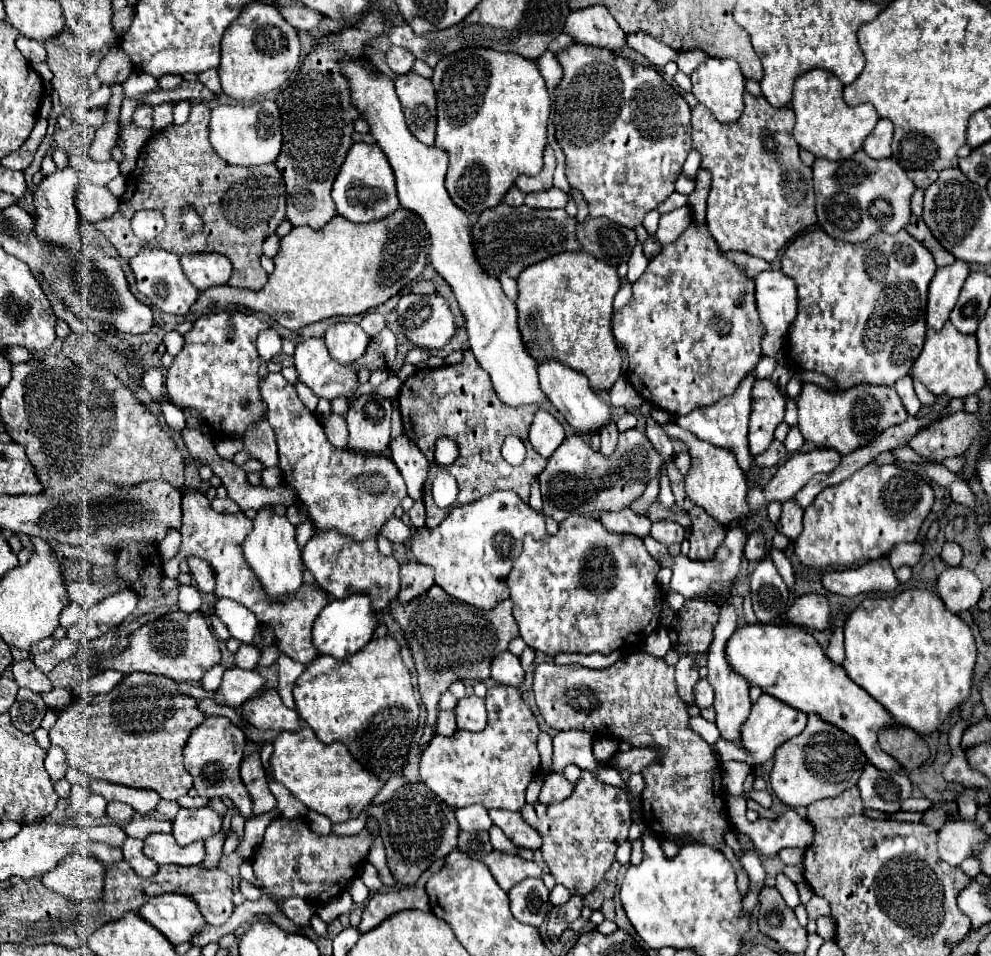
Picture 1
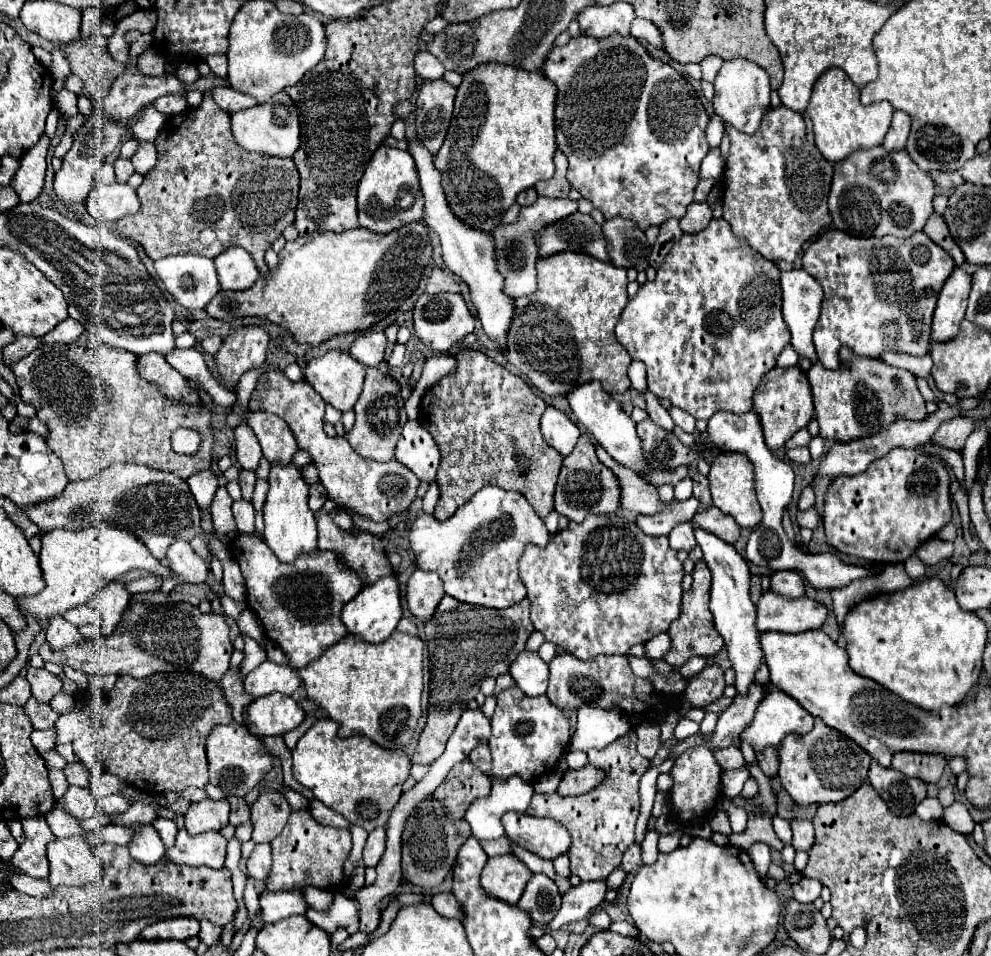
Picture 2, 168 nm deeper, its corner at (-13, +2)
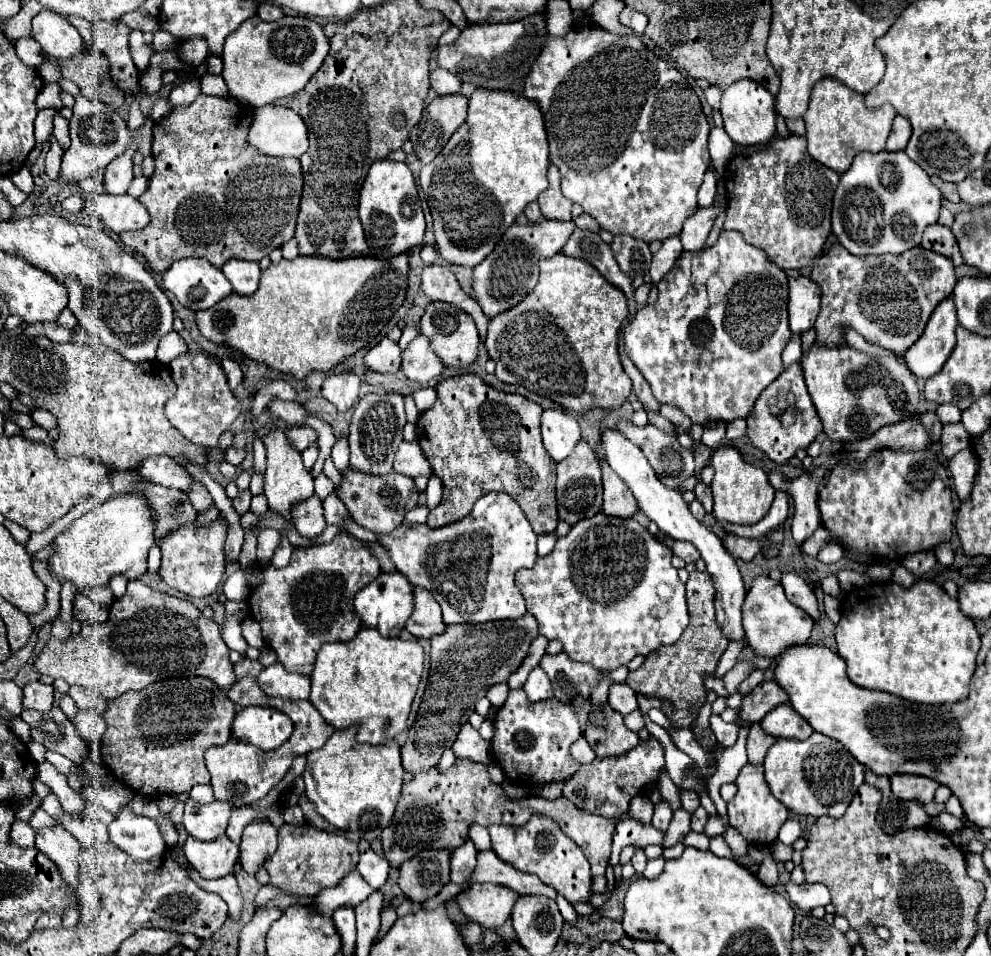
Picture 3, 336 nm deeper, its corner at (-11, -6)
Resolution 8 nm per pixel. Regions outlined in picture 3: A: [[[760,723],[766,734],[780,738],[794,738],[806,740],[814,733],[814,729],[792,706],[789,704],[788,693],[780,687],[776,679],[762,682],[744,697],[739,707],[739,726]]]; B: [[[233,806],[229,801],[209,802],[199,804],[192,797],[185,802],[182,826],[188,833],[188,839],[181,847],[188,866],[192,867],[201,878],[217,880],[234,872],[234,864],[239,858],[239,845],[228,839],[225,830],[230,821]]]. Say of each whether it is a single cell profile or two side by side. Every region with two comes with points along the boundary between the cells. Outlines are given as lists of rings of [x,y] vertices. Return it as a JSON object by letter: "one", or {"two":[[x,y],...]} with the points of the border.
{"A":{"two":[[788,703],[782,703],[774,707],[758,722]]},"B":{"two":[[224,833],[209,840],[188,835]]}}

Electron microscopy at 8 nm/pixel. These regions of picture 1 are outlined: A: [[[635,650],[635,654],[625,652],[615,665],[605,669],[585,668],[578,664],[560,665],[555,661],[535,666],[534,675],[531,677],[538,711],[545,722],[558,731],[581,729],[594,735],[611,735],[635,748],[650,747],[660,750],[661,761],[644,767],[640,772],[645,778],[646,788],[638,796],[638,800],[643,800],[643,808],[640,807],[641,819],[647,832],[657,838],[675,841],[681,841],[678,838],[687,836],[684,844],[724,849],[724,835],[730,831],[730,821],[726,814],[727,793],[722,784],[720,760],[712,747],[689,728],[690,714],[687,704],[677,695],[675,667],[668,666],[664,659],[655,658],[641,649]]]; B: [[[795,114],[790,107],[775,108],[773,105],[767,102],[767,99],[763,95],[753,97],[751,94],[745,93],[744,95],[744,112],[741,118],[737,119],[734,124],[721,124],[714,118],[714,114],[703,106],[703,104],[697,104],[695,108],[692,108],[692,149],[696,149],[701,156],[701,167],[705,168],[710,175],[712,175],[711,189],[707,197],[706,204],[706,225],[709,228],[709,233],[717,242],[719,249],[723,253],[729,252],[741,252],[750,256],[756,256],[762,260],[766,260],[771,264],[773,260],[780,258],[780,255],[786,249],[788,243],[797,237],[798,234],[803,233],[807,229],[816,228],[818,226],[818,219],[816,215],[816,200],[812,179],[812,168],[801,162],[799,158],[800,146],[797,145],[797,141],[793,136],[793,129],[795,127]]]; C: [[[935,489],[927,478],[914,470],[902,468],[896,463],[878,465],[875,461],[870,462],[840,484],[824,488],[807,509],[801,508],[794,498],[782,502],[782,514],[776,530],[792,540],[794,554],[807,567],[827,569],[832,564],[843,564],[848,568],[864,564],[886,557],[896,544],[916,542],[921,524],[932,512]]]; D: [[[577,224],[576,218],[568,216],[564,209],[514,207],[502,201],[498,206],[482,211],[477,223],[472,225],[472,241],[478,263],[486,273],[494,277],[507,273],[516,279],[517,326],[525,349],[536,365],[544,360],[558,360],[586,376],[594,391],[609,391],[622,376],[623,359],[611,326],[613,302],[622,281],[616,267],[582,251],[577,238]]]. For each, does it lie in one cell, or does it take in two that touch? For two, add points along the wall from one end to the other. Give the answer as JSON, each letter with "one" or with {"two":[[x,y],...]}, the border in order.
{"A":"one","B":"one","C":{"two":[[804,509],[801,531],[792,541]]},"D":{"two":[[581,251],[561,251],[555,255],[547,256],[525,267],[516,278]]}}

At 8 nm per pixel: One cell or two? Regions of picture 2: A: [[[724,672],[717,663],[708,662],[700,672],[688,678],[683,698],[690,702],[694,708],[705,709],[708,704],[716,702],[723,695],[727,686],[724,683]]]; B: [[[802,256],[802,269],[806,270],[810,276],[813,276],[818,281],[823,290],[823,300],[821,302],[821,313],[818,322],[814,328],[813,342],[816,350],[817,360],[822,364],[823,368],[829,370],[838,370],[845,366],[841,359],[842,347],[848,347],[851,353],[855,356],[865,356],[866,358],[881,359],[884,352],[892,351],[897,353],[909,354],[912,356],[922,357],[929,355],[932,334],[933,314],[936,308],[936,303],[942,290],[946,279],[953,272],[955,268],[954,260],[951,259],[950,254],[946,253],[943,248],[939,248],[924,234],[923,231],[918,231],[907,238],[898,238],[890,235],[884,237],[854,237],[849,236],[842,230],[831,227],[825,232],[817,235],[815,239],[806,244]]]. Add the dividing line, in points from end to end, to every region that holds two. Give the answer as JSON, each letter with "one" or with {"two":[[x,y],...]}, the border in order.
{"A":"one","B":"one"}

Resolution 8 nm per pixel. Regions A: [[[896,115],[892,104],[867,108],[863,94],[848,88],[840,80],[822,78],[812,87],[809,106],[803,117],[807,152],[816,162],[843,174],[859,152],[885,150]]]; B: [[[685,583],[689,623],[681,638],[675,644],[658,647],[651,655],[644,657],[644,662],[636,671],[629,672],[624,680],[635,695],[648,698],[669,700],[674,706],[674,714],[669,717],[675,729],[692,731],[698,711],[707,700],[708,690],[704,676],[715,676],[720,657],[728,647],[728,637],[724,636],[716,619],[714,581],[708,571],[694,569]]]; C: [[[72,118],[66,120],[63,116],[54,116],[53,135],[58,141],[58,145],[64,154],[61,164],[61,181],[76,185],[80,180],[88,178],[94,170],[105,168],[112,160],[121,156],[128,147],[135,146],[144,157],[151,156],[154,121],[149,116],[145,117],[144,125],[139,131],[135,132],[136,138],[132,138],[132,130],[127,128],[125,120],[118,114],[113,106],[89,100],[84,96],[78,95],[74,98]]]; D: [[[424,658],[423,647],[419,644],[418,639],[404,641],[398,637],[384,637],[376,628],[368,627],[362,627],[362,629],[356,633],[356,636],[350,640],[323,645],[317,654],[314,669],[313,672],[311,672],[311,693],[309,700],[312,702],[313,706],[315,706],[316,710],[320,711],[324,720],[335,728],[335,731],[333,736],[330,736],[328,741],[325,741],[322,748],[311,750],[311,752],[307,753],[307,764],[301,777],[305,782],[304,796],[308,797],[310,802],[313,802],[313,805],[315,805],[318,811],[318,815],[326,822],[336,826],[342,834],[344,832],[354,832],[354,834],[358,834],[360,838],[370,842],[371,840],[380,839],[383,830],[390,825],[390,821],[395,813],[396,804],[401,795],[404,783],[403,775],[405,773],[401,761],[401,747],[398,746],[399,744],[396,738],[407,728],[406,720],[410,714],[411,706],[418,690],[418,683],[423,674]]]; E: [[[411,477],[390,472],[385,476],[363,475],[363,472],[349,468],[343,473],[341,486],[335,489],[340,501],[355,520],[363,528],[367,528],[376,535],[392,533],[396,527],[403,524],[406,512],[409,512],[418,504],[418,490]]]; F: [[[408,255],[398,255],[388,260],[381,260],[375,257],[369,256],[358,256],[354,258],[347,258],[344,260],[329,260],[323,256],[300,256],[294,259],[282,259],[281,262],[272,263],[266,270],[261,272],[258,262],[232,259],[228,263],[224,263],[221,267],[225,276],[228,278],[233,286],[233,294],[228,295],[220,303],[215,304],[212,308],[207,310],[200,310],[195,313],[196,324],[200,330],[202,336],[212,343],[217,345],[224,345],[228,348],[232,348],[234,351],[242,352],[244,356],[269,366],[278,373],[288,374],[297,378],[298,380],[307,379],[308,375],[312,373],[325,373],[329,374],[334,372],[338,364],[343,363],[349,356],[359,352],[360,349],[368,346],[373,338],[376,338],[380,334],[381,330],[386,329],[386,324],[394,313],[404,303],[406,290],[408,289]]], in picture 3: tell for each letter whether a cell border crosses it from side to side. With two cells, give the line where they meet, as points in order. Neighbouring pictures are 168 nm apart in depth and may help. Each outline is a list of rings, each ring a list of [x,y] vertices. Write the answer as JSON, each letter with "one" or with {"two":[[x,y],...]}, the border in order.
{"A":"one","B":"one","C":{"two":[[69,121],[68,135],[70,144],[64,151]]},"D":{"two":[[335,730],[354,726],[356,728],[355,738],[358,741],[372,744],[395,739]]},"E":"one","F":{"two":[[261,272],[258,285],[250,295],[233,293]]}}

